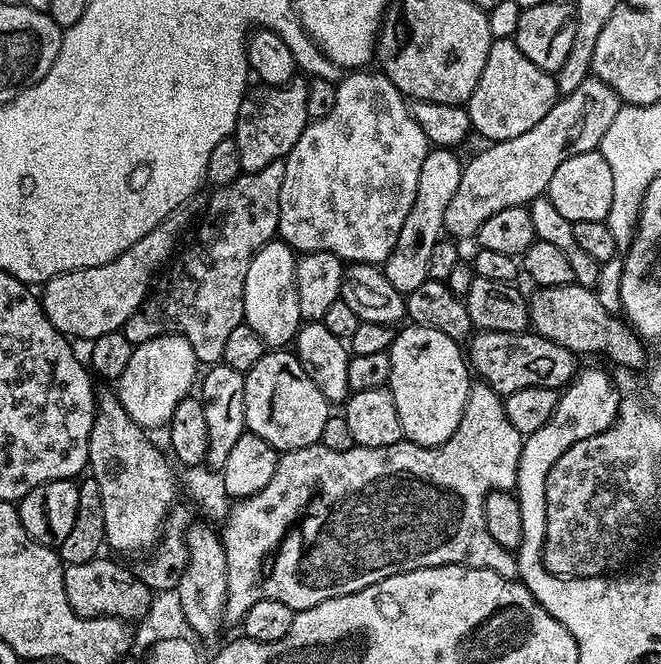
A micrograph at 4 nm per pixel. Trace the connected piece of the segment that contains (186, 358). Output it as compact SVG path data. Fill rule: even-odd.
M159 336L150 342L137 344L133 347L130 362L126 365L126 371L123 372L122 378L115 385L114 391L119 396L120 405L126 410L126 414L130 414L130 418L134 418L134 422L138 422L138 426L142 426L146 430L163 429L174 414L178 402L185 400L193 391L198 380L196 368L198 369L198 361L194 354L194 346L190 346L190 342L186 342L186 338Z

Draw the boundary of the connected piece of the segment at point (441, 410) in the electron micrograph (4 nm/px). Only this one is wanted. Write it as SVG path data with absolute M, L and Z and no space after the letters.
M409 323L407 327L401 327L401 332L395 333L392 346L387 351L390 358L390 378L386 387L394 394L394 406L398 406L398 422L402 422L404 439L423 448L437 448L454 434L454 430L458 430L458 422L462 422L470 387L470 365L461 345L446 338L442 330L414 323Z

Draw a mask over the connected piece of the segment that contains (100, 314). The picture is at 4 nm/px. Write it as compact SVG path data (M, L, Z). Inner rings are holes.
M184 210L170 213L161 224L154 226L154 230L150 230L150 234L146 234L146 238L138 238L130 250L102 266L79 268L50 278L43 285L38 299L53 329L85 342L97 340L102 334L121 331L125 322L142 306L158 273L173 259L185 235L186 213Z

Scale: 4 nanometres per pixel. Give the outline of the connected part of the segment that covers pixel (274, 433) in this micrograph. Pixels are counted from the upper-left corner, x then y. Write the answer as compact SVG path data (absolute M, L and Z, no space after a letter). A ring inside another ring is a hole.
M268 350L249 372L244 373L246 394L245 429L258 438L266 438L270 446L283 454L319 444L322 429L330 415L330 405L322 390L310 382L310 374L302 370L298 358L288 350Z

